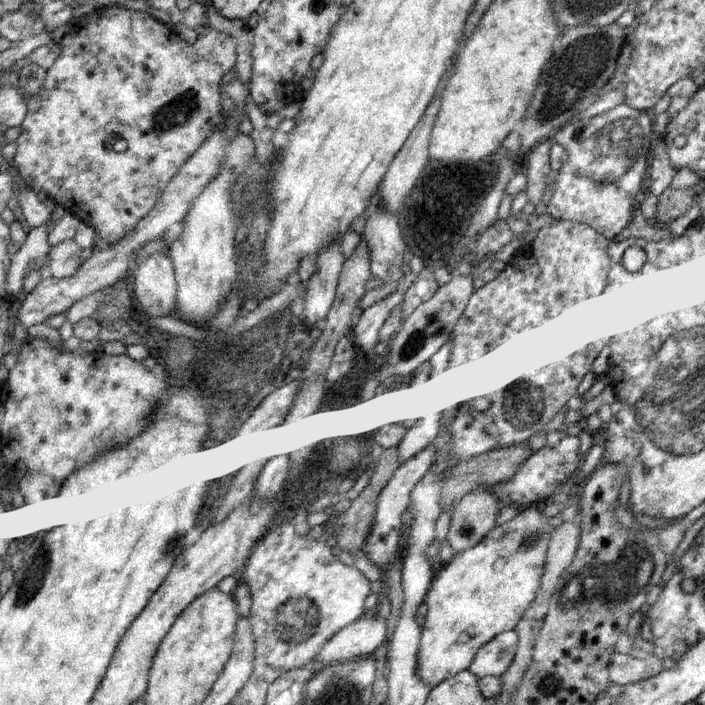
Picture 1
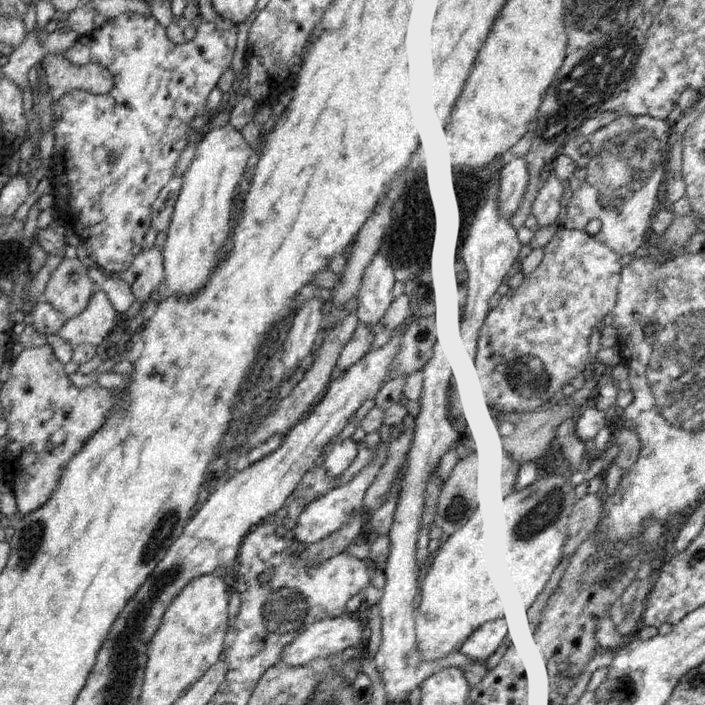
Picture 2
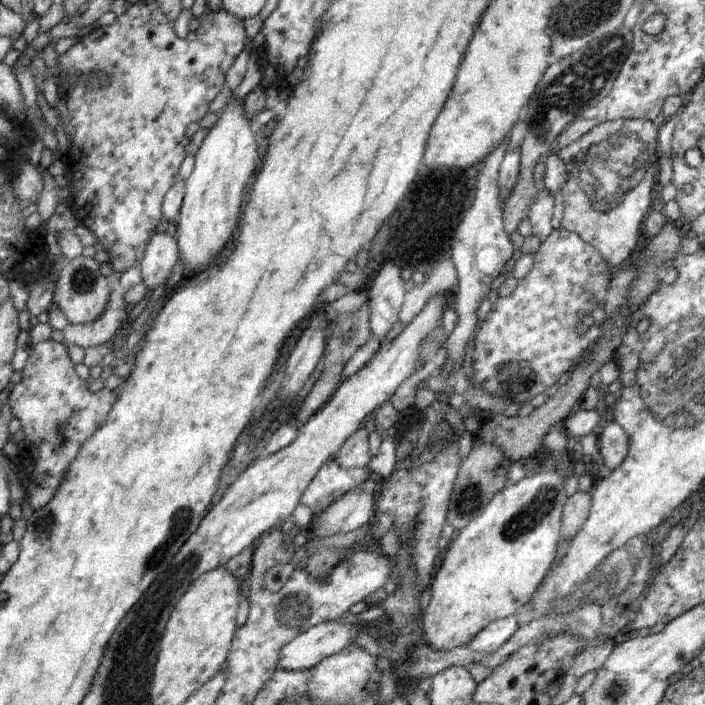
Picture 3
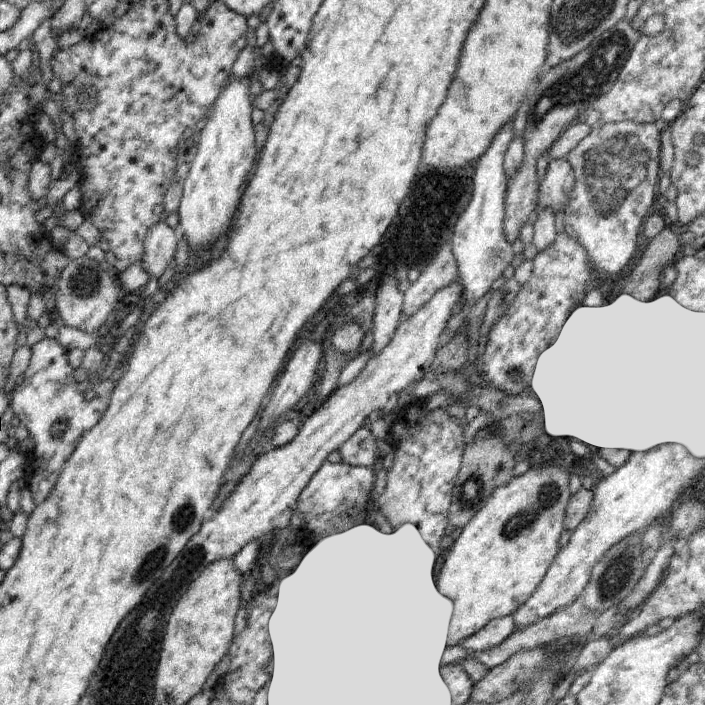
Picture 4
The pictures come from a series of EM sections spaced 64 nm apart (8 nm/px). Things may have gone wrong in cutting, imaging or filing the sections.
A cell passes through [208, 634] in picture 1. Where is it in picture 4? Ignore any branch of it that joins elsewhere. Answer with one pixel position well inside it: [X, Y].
[198, 636]

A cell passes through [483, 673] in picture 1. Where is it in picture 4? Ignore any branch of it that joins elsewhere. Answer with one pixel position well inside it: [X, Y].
[495, 634]

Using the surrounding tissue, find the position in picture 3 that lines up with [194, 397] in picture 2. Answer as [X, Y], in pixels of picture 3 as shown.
[207, 395]

